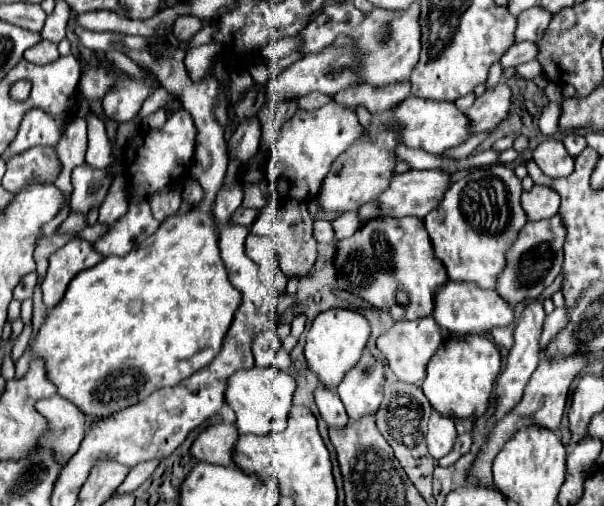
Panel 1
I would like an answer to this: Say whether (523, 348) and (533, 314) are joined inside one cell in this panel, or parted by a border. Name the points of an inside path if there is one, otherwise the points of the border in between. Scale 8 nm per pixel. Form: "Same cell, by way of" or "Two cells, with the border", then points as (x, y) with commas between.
Same cell, by way of (522, 346)

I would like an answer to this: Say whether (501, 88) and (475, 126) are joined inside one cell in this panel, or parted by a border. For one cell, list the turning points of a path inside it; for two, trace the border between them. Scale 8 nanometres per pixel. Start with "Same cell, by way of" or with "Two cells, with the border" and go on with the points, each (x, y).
Same cell, by way of (481, 125)

